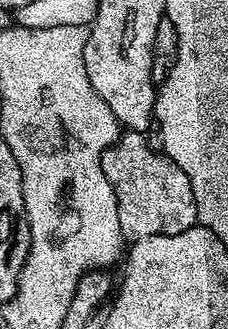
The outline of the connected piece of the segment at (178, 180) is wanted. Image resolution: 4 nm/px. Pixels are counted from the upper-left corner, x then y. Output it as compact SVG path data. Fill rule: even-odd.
M124 131L113 145L103 152L100 165L104 177L111 184L116 198L116 213L119 216L119 228L124 241L133 243L143 238L162 236L163 234L181 234L184 230L196 227L197 203L190 179L177 163L163 152L155 152L148 144L142 131Z

